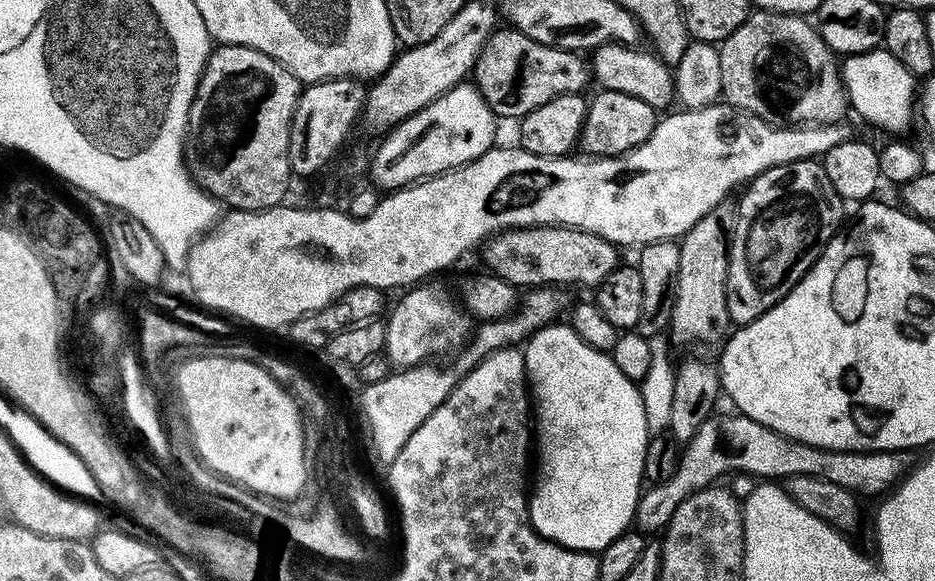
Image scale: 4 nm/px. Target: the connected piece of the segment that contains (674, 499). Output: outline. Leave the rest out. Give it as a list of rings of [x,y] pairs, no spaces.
[[[731,415],[709,416],[706,422],[702,422],[702,426],[698,426],[698,434],[694,434],[694,438],[688,440],[683,447],[673,477],[664,484],[653,484],[641,491],[634,517],[635,527],[641,533],[663,533],[674,510],[678,510],[678,506],[682,506],[686,498],[715,485],[719,476],[728,478],[733,474],[743,474],[760,482],[783,482],[795,476],[810,474],[810,478],[834,482],[855,492],[857,497],[865,498],[864,496],[872,496],[875,492],[883,493],[889,486],[895,485],[914,464],[907,451],[826,450],[810,446],[806,442],[798,442],[794,438],[786,438],[786,434],[778,434],[778,430],[770,430],[770,426],[762,426],[762,422],[754,422],[754,418],[749,416]]]

